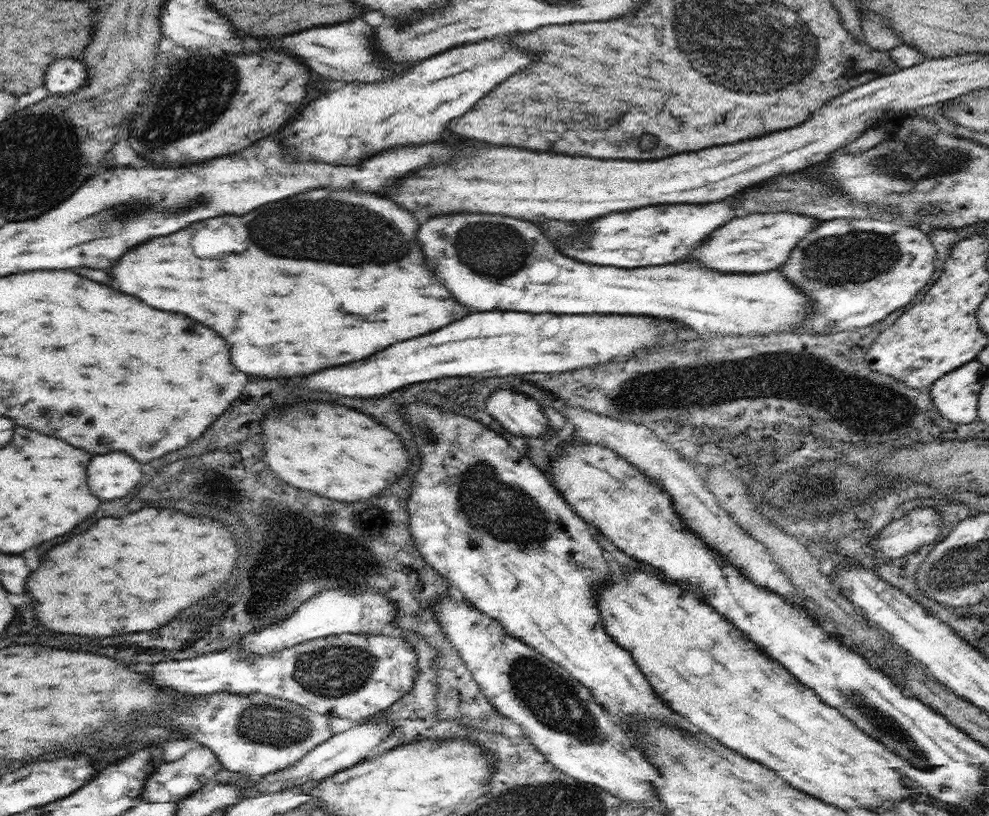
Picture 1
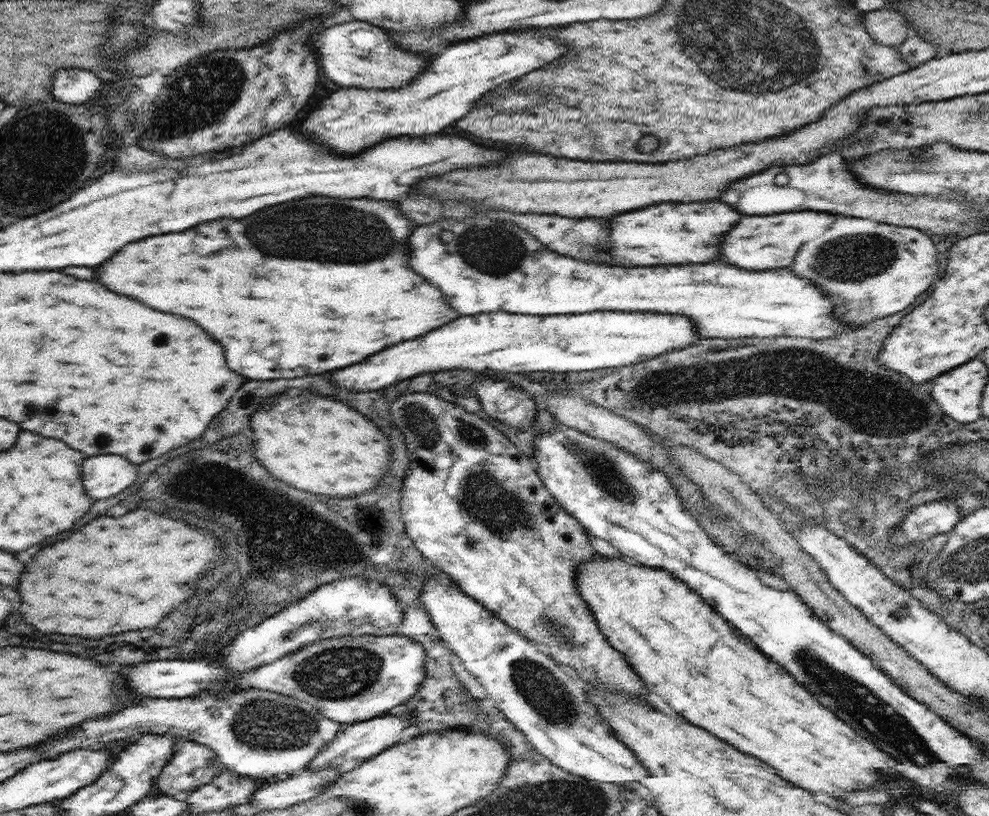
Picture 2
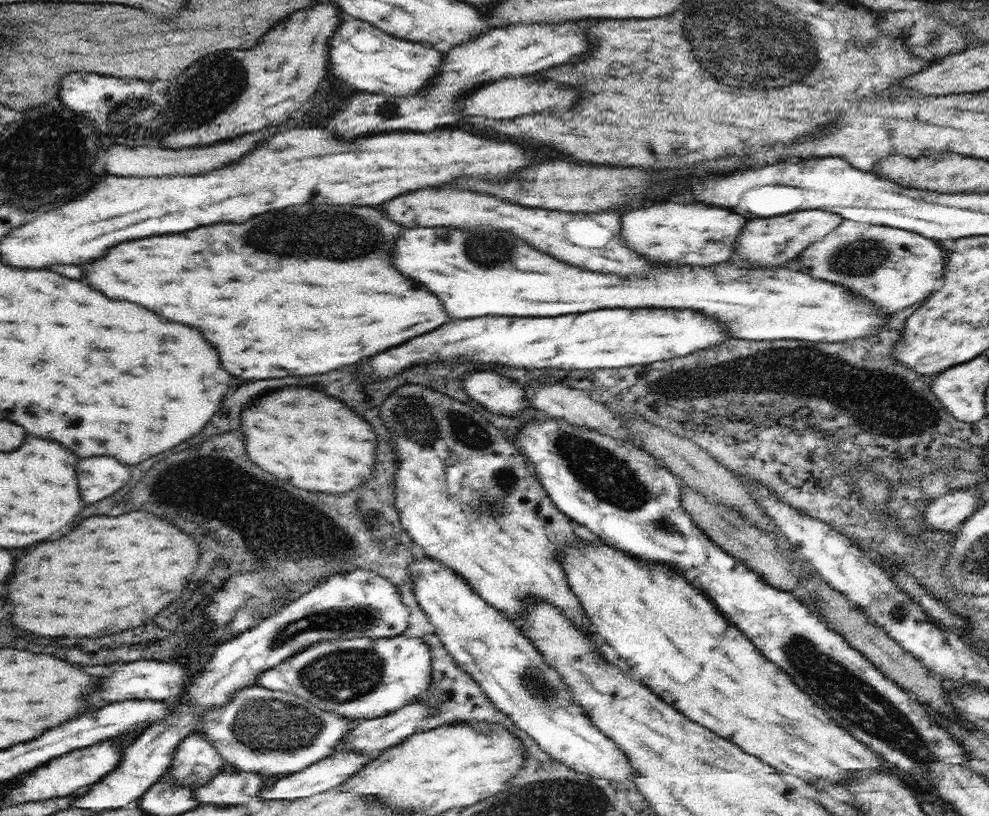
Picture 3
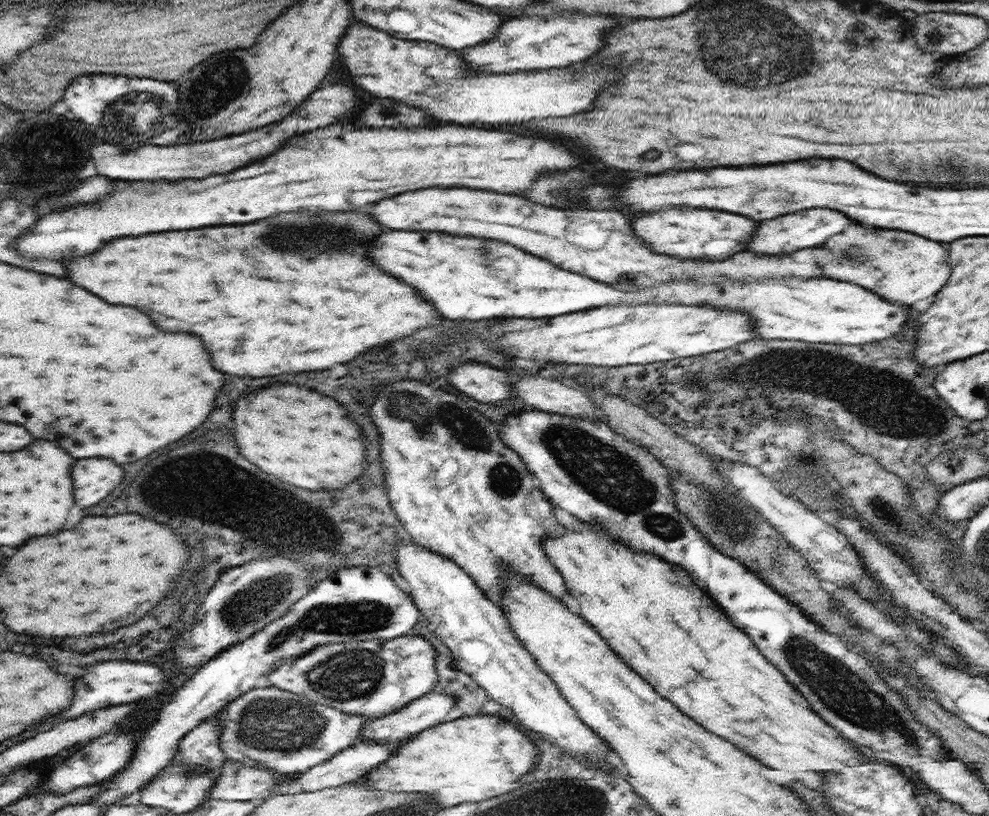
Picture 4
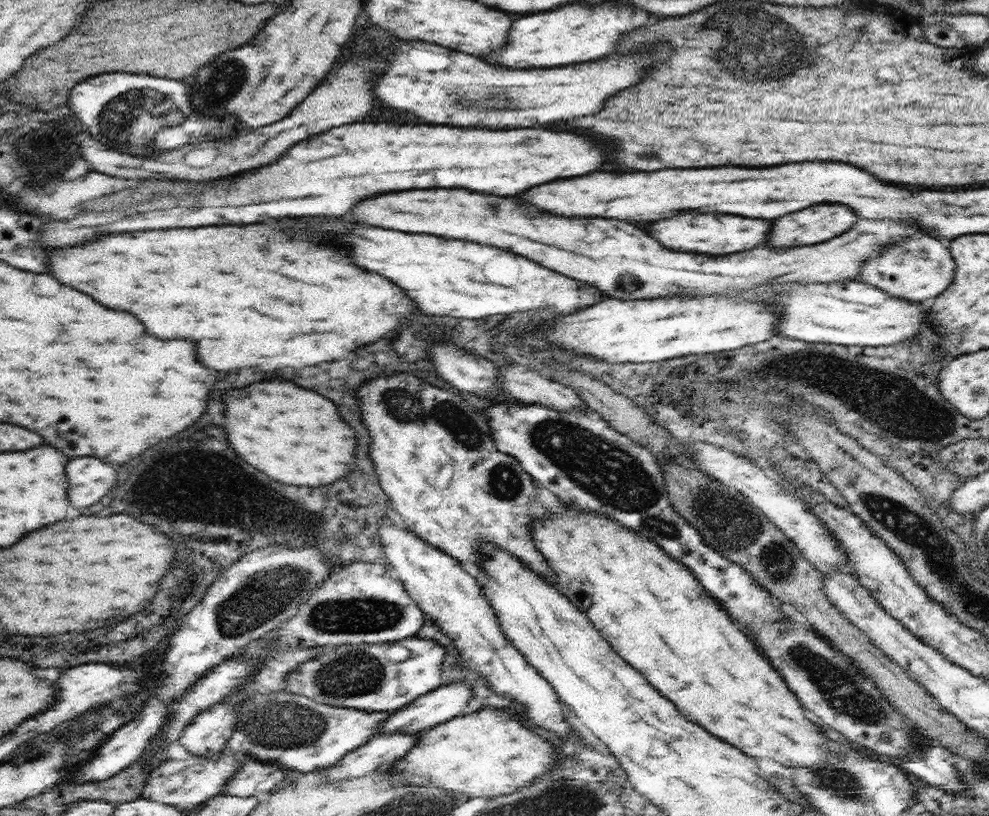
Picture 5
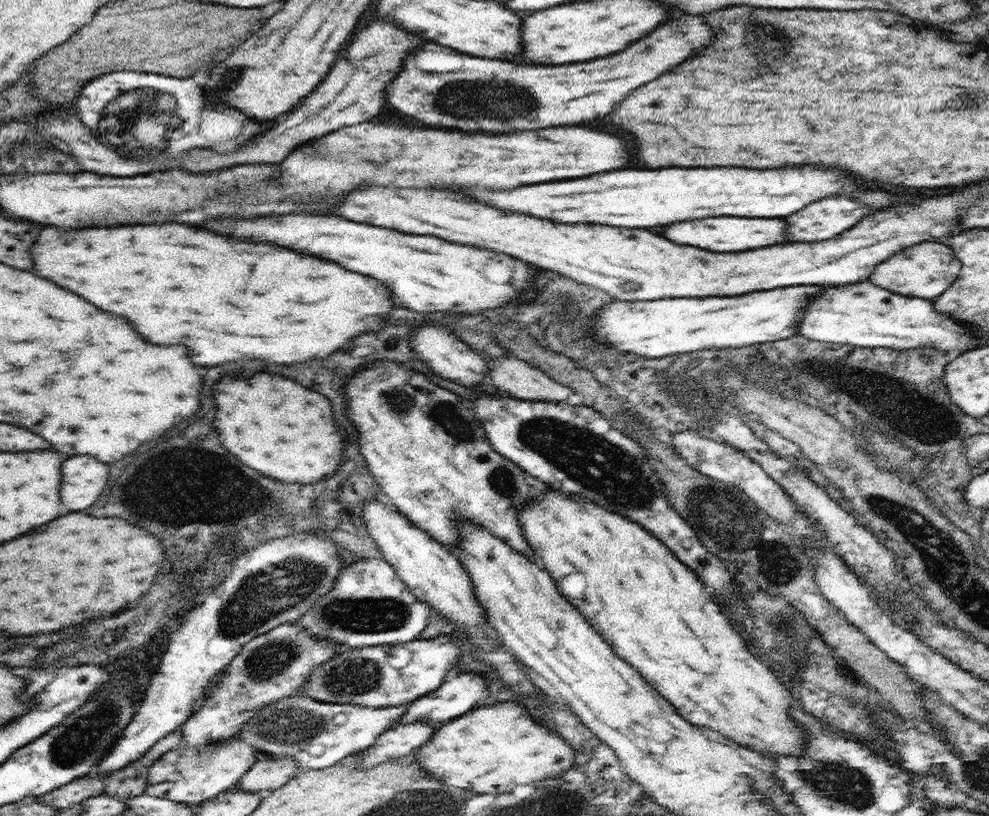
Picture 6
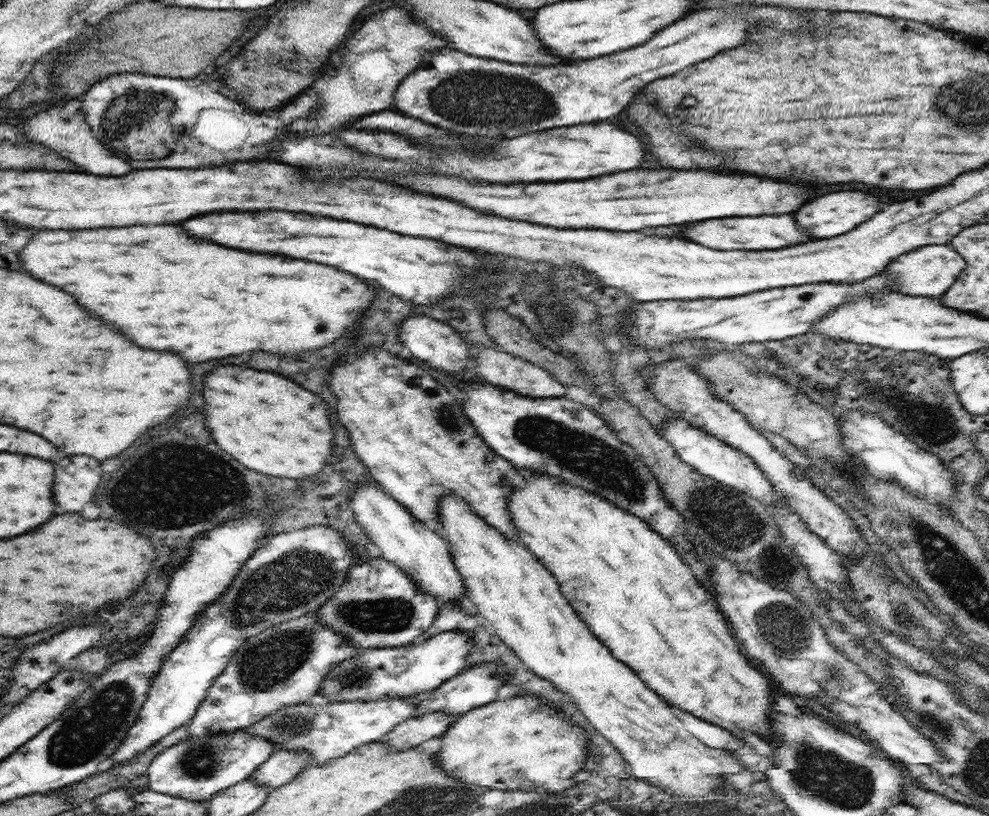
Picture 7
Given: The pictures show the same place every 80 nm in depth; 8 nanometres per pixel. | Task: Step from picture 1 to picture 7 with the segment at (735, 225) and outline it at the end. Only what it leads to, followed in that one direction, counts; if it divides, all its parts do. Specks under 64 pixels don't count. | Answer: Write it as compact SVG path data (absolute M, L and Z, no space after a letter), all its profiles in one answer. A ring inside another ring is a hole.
M860 190L832 192L832 194L824 194L824 196L808 202L808 204L804 204L796 212L796 224L798 224L798 228L802 228L802 232L806 232L814 238L832 238L832 236L850 232L858 224L872 218L876 212L878 212L878 200L872 194L866 194Z

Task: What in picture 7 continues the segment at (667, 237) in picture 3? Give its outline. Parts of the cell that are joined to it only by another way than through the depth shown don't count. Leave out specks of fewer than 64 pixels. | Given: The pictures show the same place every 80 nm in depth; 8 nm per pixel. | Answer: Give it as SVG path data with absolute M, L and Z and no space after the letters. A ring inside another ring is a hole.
M782 214L782 216L734 216L734 218L718 218L718 220L704 220L698 224L692 224L688 228L682 230L684 238L688 238L690 242L708 246L708 248L718 248L718 250L776 250L776 248L784 248L784 246L794 246L794 244L802 244L808 242L812 238L808 238L806 234L800 232L800 228L796 226L796 218L794 214Z

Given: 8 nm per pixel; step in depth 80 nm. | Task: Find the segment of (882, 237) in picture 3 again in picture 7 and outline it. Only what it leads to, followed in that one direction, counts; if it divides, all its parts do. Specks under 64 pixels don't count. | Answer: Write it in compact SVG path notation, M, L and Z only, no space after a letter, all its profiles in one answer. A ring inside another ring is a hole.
M934 244L926 248L916 248L914 252L906 252L894 260L894 264L888 264L884 268L886 274L896 276L896 284L893 288L896 292L910 294L910 296L927 296L930 298L942 298L942 294L954 284L958 274L964 270L962 256L950 246L950 244Z

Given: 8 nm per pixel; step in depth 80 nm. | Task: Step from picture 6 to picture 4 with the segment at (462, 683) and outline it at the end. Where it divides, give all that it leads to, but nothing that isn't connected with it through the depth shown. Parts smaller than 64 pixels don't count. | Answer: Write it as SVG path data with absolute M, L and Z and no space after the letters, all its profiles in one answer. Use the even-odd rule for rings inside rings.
M438 683L434 690L422 695L416 700L411 700L405 707L399 708L386 716L377 719L368 719L361 728L358 741L367 742L373 740L380 744L407 743L412 736L440 723L440 720L454 708L457 696L448 694Z

